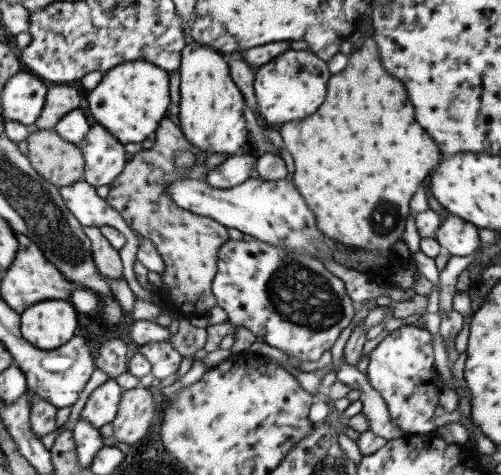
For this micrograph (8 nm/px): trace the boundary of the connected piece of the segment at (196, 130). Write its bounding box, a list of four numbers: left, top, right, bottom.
[176,43,248,155]

